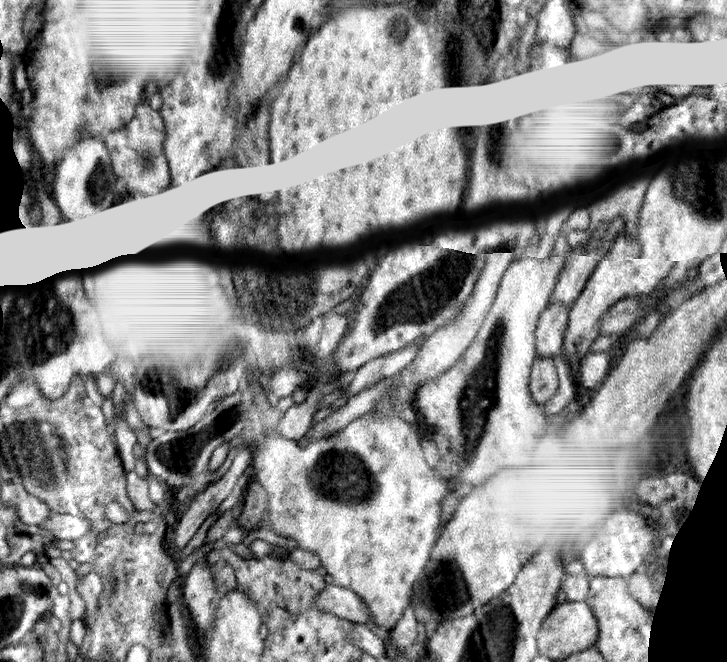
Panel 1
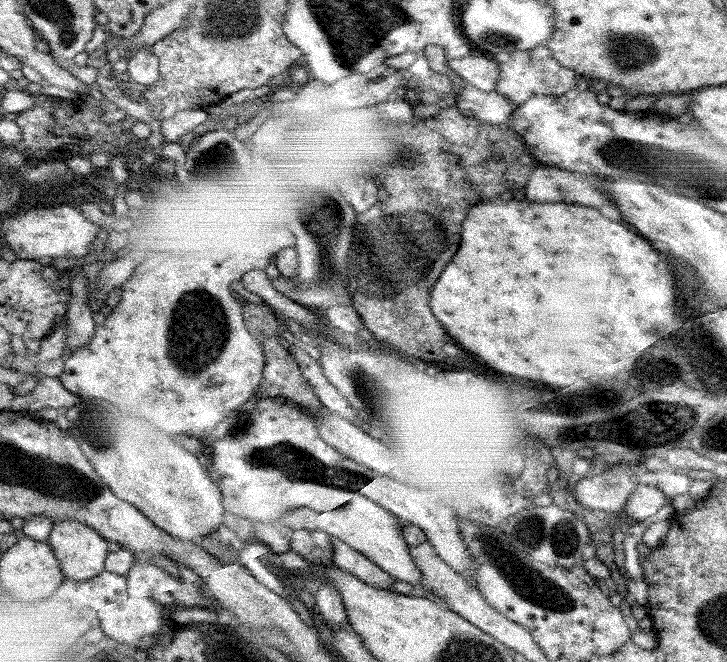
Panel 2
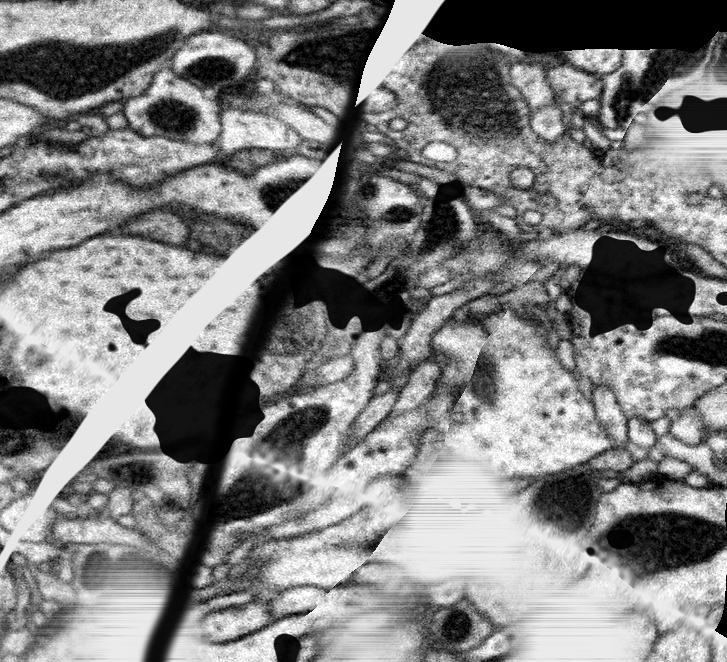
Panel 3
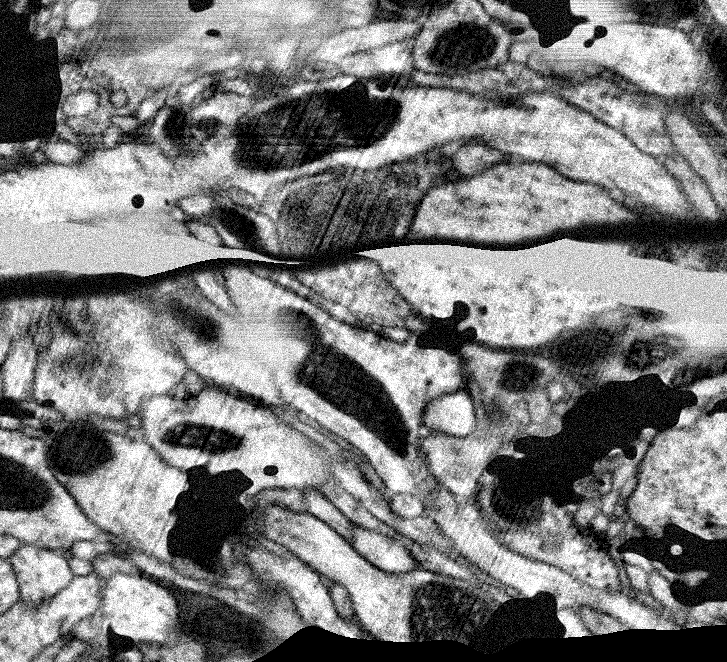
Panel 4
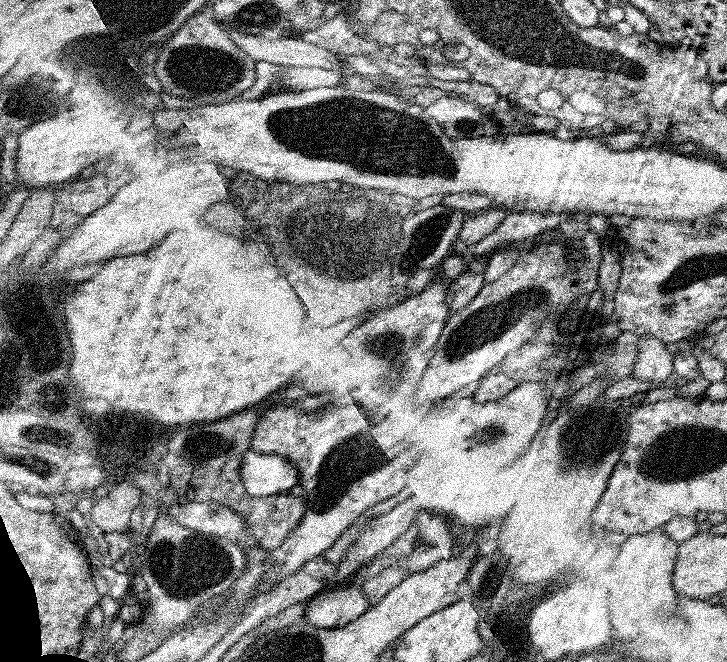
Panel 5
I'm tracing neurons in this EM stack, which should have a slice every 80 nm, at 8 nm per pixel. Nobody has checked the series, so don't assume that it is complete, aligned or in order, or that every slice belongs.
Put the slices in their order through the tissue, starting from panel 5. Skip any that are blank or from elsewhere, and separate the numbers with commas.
5, 4, 3, 1, 2

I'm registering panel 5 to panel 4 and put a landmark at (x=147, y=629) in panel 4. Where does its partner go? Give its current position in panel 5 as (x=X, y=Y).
(x=563, y=637)

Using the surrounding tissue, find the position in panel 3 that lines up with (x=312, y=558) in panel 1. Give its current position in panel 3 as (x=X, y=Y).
(x=567, y=358)

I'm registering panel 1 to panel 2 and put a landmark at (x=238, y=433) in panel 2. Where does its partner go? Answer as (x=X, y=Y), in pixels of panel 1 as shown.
(x=446, y=443)

